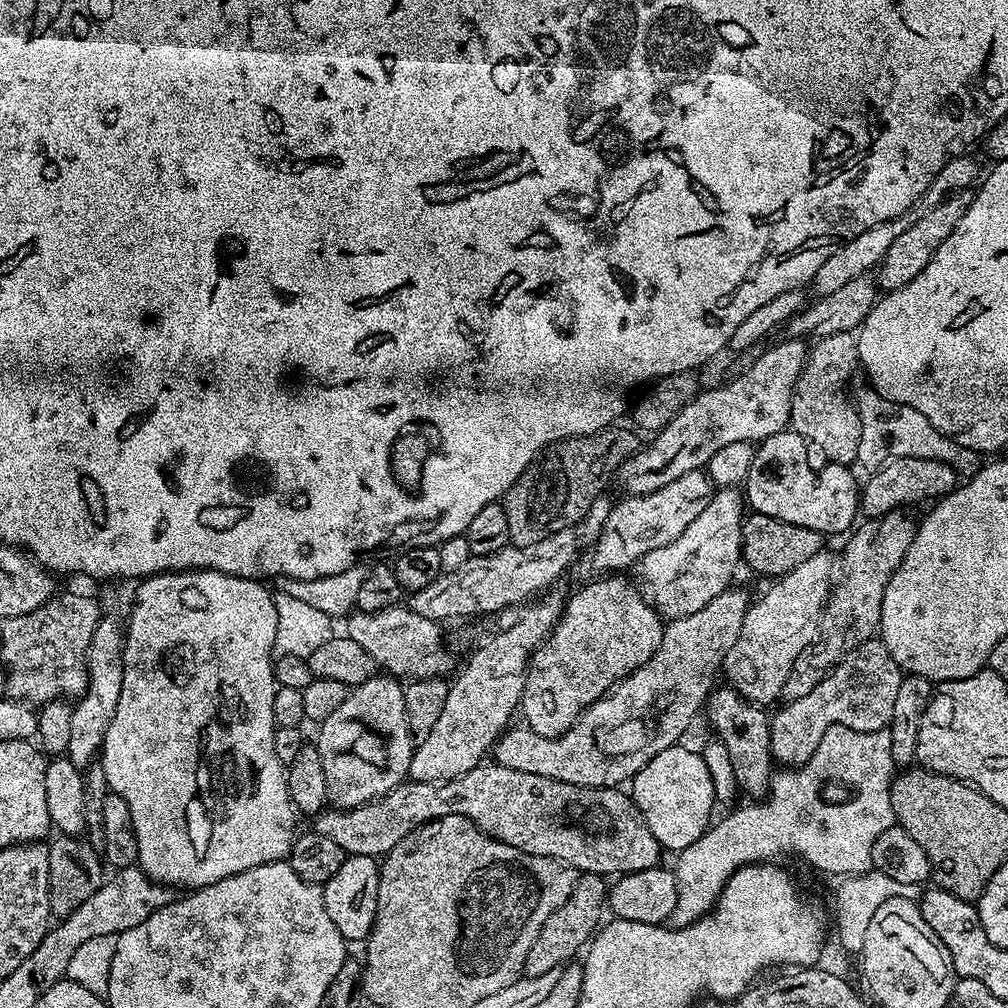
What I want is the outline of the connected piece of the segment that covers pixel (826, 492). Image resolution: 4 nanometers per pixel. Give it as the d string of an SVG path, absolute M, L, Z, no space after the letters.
M785 430L759 441L754 462L750 462L748 479L742 485L746 493L747 507L752 512L761 512L770 518L790 522L794 526L806 526L810 530L818 530L825 534L844 531L847 533L857 523L856 516L858 517L860 506L861 489L858 487L858 480L856 484L855 474L851 472L853 469L828 462L821 472L815 472L811 462L808 461L808 452L810 453L808 441L803 440L794 430Z

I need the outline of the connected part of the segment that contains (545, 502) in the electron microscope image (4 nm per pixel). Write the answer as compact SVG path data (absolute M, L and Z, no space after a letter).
M620 427L603 428L594 434L560 440L545 448L516 479L514 486L510 486L510 490L502 497L506 519L510 525L510 541L515 547L534 546L534 542L542 542L542 538L550 538L550 534L558 534L558 530L575 529L583 521L592 503L601 499L603 492L600 491L607 486L608 480L610 484L622 462L626 462L642 447L641 437L631 427Z

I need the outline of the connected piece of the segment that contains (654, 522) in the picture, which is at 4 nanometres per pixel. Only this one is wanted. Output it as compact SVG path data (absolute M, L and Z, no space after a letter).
M699 471L682 474L682 478L670 482L670 486L662 486L662 490L654 490L649 496L628 496L620 498L624 499L620 501L617 499L610 510L610 518L606 520L600 535L595 537L593 543L596 545L592 548L592 564L600 571L597 573L616 574L621 570L631 569L636 561L648 554L650 550L658 550L658 546L666 546L666 542L674 542L674 538L678 538L678 534L682 534L682 530L690 526L690 522L694 522L694 518L698 518L702 510L706 510L713 495L712 481L703 471Z

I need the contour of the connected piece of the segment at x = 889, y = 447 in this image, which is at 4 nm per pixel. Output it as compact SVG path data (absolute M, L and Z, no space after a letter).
M860 378L854 384L854 403L860 414L862 438L858 442L856 460L867 470L881 468L898 458L934 458L934 462L946 462L956 471L957 477L967 478L978 474L986 460L983 455L966 446L958 446L958 442L951 440L946 434L933 426L926 414L918 414L905 404L890 402L874 390L867 379Z

